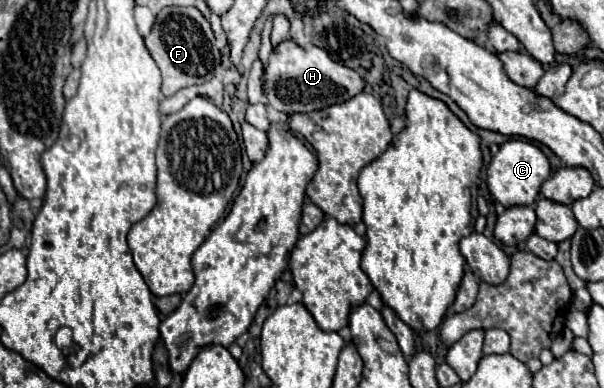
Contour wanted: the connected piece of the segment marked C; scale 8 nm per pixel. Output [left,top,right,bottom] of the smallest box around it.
[486,141,550,207]

